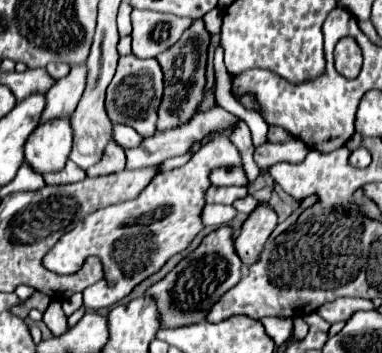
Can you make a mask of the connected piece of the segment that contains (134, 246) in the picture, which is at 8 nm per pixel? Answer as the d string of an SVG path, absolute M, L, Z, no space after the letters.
M215 134L207 144L201 146L201 150L181 168L173 168L167 172L159 172L143 190L137 198L129 200L129 202L121 202L115 206L107 206L101 210L95 210L93 214L85 216L71 232L65 234L65 238L61 238L51 250L49 254L43 256L43 266L55 274L75 274L81 264L85 262L87 256L99 256L103 260L105 266L105 276L103 280L99 280L97 284L89 286L83 292L83 304L89 310L99 310L105 306L113 306L119 300L123 300L139 282L143 282L147 276L155 274L171 256L175 256L177 252L183 252L191 240L203 230L201 224L201 212L205 206L205 190L209 188L209 172L213 168L219 166L239 166L241 158L237 148L227 140L225 134Z

